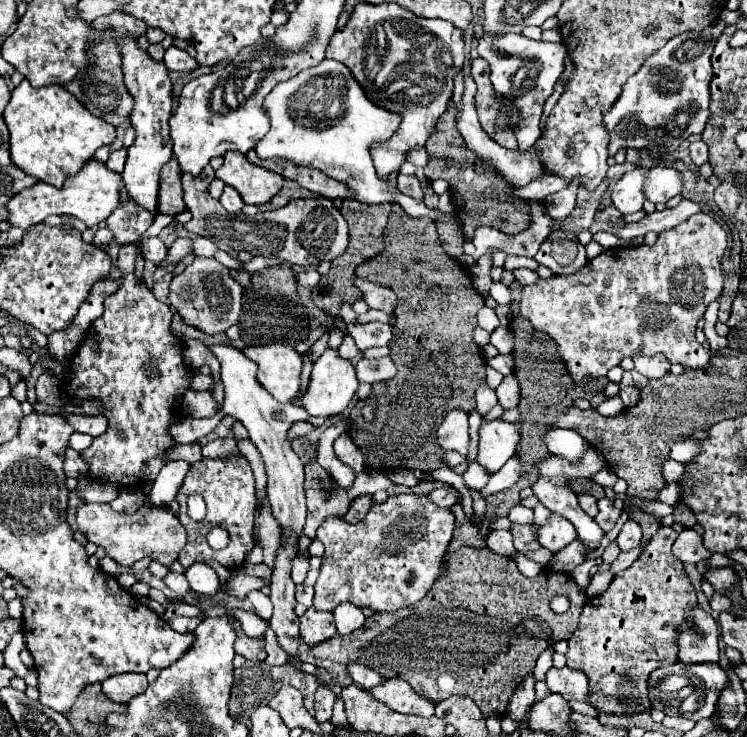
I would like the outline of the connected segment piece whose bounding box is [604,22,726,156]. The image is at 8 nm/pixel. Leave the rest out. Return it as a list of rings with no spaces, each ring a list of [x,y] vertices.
[[[724,22],[708,26],[694,40],[678,34],[628,78],[620,98],[604,116],[604,124],[610,132],[610,156],[620,148],[646,148],[650,152],[668,154],[674,152],[690,134],[702,134],[710,116],[710,56],[724,26]]]

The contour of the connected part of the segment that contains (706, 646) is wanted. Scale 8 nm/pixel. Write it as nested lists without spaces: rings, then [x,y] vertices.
[[[702,608],[688,610],[688,622],[680,626],[678,660],[684,664],[718,662],[718,624]]]

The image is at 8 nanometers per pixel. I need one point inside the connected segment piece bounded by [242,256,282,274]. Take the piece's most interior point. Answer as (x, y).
(256, 263)

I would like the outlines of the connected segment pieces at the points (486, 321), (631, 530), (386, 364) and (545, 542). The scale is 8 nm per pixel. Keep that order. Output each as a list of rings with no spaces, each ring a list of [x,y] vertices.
[[[484,306],[480,312],[478,312],[478,326],[488,330],[488,332],[494,332],[498,326],[500,326],[500,320],[496,316],[496,312],[488,306]]]
[[[628,518],[618,534],[618,546],[620,550],[630,550],[630,548],[636,548],[642,540],[642,528],[640,524],[636,524],[636,520]]]
[[[390,356],[384,358],[360,358],[356,364],[356,372],[358,372],[358,380],[360,382],[382,382],[382,380],[390,380],[396,374],[396,366],[390,360]]]
[[[552,514],[548,524],[538,526],[538,542],[544,548],[548,548],[552,554],[558,554],[574,540],[576,540],[576,528],[572,522],[564,520],[562,516]]]

